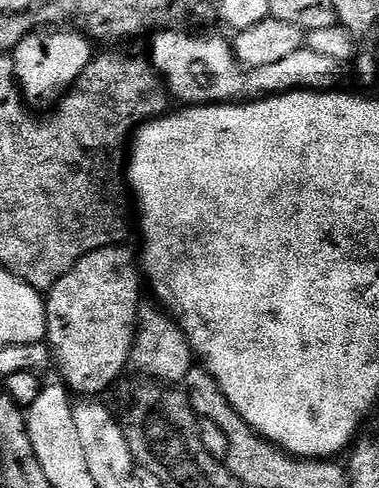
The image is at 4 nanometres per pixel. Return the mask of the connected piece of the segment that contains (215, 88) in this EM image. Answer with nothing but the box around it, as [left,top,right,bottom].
[149,29,340,105]

